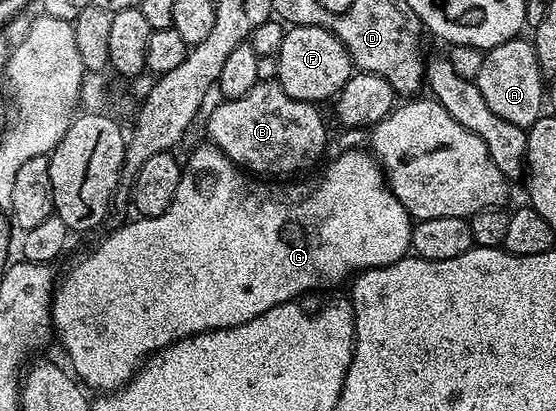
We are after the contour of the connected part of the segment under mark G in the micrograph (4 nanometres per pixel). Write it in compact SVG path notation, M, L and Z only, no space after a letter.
M213 144L198 146L190 154L190 159L185 159L180 184L176 184L176 196L172 196L172 204L160 216L155 218L135 217L135 222L114 230L95 250L90 250L78 263L74 270L66 275L61 275L54 292L54 305L50 308L50 317L54 320L54 332L57 341L62 341L66 354L70 357L69 369L83 387L94 392L113 392L122 389L135 374L138 373L145 359L158 353L166 346L179 342L181 338L191 338L194 334L203 334L209 330L223 330L244 324L264 312L268 308L282 306L286 302L298 300L301 294L309 290L322 290L325 286L338 286L346 277L357 275L363 270L380 268L401 258L407 257L410 250L410 232L412 219L410 214L396 200L396 196L386 185L386 175L378 165L373 153L362 150L346 150L338 154L330 163L325 163L326 171L322 179L314 186L310 195L294 194L290 186L285 186L282 180L259 180L251 176L241 166L236 165L224 152L220 152Z

